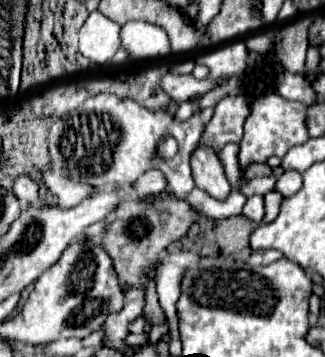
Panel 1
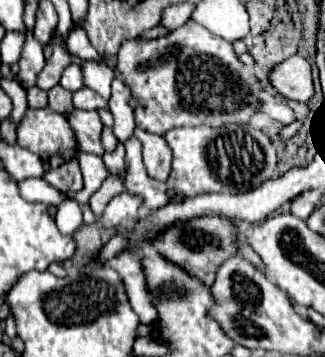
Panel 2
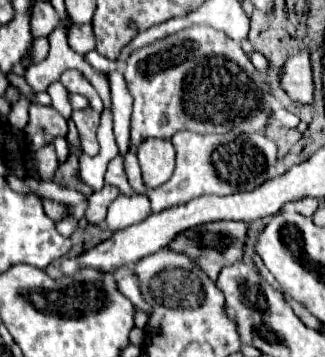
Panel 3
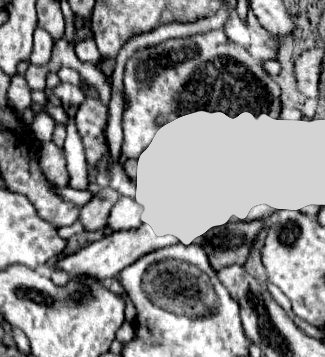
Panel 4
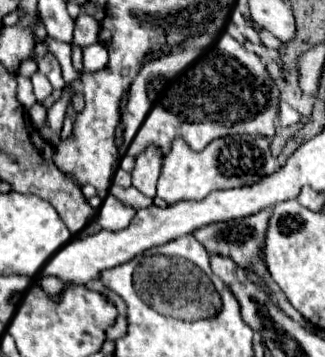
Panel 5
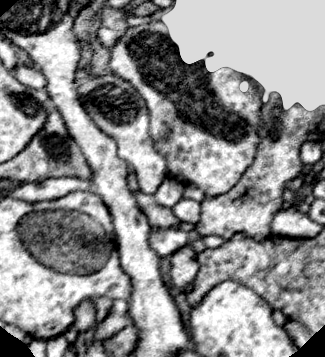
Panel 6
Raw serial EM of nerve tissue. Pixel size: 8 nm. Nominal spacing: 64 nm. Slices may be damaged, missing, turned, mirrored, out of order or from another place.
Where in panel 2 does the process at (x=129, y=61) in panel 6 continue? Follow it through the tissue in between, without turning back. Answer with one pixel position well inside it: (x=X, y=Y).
(x=190, y=80)

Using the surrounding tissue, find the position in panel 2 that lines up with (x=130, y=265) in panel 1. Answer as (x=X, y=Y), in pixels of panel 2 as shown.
(x=192, y=276)

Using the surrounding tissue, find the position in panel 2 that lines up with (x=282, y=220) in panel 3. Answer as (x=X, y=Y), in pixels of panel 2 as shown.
(x=283, y=222)

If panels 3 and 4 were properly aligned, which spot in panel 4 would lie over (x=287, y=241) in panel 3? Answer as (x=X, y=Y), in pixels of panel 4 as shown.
(x=283, y=242)

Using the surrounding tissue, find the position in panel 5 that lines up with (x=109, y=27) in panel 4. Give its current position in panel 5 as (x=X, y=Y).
(x=123, y=41)

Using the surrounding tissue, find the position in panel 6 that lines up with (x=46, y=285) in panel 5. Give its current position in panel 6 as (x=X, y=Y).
(x=149, y=333)

